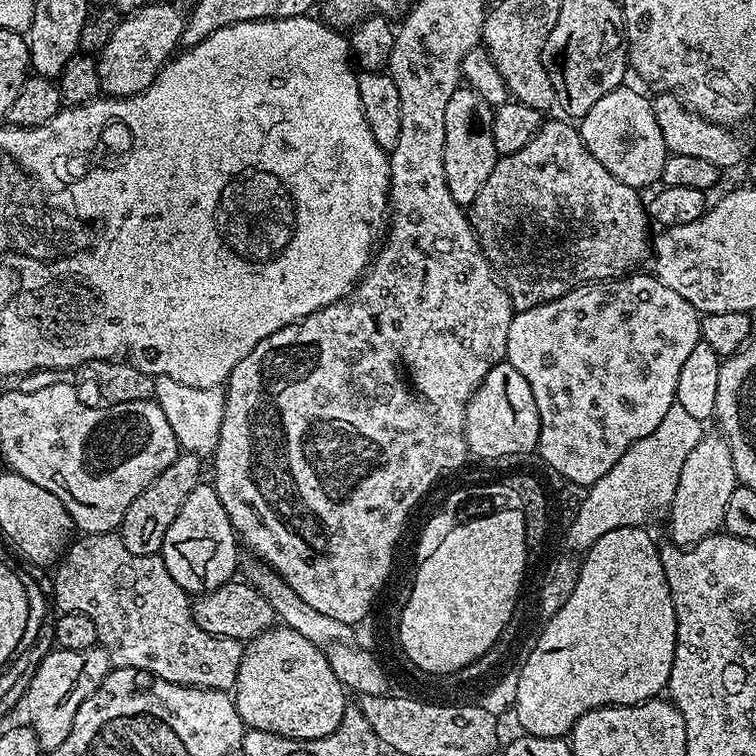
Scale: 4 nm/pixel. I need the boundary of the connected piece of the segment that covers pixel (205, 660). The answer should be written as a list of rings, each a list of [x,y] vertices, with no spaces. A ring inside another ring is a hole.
[[[115,531],[94,532],[81,535],[79,538],[81,540],[76,538],[71,541],[62,559],[55,565],[54,579],[50,592],[51,595],[56,595],[57,609],[59,609],[60,612],[86,614],[86,618],[90,618],[90,622],[94,622],[94,626],[98,629],[99,647],[103,648],[105,654],[108,655],[108,663],[112,668],[133,668],[134,670],[142,670],[157,680],[174,682],[175,684],[181,684],[182,686],[190,686],[191,688],[235,689],[236,675],[238,674],[238,666],[242,662],[244,644],[234,638],[222,638],[221,636],[215,636],[214,634],[206,634],[206,630],[202,630],[202,626],[198,626],[198,622],[192,617],[192,603],[190,601],[189,593],[184,592],[182,586],[178,586],[178,582],[174,582],[174,578],[170,578],[170,570],[166,570],[164,560],[161,556],[158,554],[155,556],[130,554],[130,550],[126,550],[122,538]]]

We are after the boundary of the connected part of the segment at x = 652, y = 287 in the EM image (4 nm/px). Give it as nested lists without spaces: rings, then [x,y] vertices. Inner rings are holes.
[[[628,274],[623,278],[609,280],[607,282],[597,282],[595,284],[583,284],[574,290],[570,290],[566,294],[562,294],[558,298],[554,298],[545,304],[534,306],[525,312],[516,312],[510,322],[510,334],[508,335],[508,355],[507,363],[514,366],[514,370],[518,370],[518,374],[522,374],[522,378],[526,378],[526,386],[530,386],[530,394],[534,394],[534,406],[538,406],[538,418],[540,419],[540,431],[542,438],[538,445],[538,456],[541,456],[554,471],[560,476],[565,476],[569,480],[567,482],[572,486],[587,485],[591,486],[594,482],[598,482],[598,478],[602,478],[602,474],[606,474],[614,466],[614,462],[618,462],[618,458],[622,458],[622,454],[626,454],[626,450],[630,450],[630,446],[634,446],[634,442],[638,442],[638,438],[646,438],[646,434],[651,432],[660,425],[662,418],[666,418],[666,410],[670,410],[670,406],[676,403],[676,387],[678,386],[678,374],[682,374],[682,365],[686,362],[690,350],[694,350],[696,344],[701,343],[700,339],[700,322],[701,313],[697,312],[694,305],[686,302],[686,298],[682,298],[682,294],[678,294],[675,290],[670,290],[670,286],[666,286],[661,280],[657,280],[655,275],[636,276],[640,274]]]

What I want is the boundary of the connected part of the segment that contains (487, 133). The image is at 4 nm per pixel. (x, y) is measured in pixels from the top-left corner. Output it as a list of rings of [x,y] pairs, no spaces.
[[[461,86],[450,98],[446,106],[446,150],[444,151],[444,169],[446,186],[461,206],[467,206],[478,198],[478,190],[486,186],[490,170],[494,170],[498,159],[494,138],[492,137],[493,105],[483,100],[474,89]]]

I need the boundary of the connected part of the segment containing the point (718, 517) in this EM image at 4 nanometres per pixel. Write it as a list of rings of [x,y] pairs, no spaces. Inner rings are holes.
[[[705,434],[690,450],[686,462],[682,466],[682,474],[678,474],[678,486],[674,490],[674,498],[667,509],[668,532],[671,543],[677,546],[691,546],[702,542],[702,538],[712,536],[721,531],[724,523],[726,502],[730,502],[730,494],[738,487],[734,458],[730,454],[730,446],[723,435]]]

